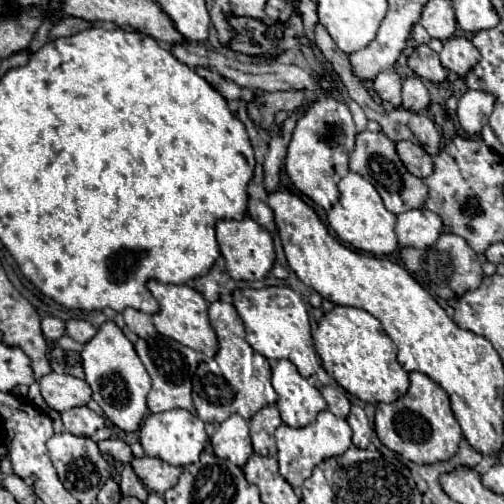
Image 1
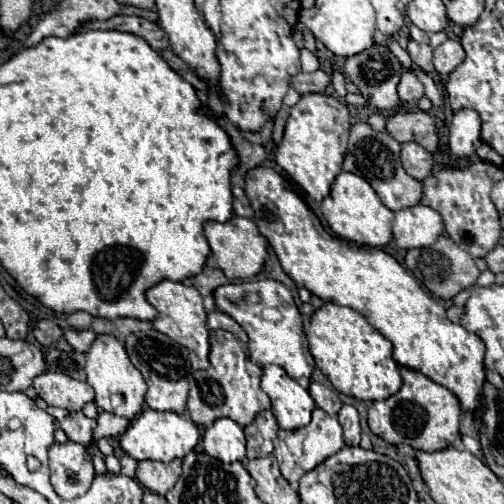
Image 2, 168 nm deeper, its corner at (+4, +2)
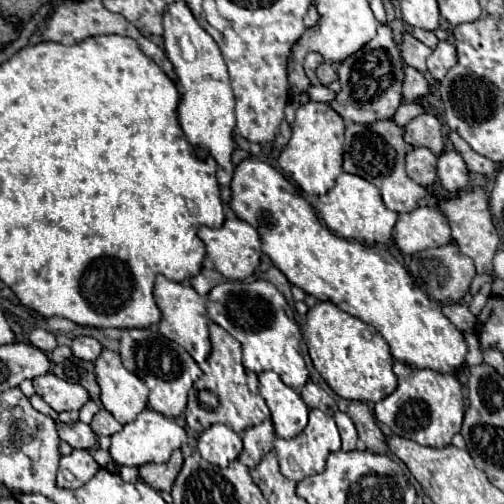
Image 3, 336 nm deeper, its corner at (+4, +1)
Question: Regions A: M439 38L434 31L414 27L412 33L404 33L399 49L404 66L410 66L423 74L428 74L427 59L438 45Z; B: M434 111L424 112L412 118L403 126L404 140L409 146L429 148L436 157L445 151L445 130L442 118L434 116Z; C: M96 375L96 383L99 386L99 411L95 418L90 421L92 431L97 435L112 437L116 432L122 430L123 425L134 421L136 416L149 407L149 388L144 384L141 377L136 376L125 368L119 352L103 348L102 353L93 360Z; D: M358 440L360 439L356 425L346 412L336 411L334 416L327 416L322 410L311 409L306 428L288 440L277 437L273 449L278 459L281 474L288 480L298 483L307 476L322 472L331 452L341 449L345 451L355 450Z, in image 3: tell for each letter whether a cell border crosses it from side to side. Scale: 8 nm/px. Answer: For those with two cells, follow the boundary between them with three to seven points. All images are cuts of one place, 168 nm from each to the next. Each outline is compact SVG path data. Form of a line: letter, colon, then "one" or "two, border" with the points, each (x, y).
A: two, border (410, 33), (421, 41), (432, 49)
B: one
C: two, border (100, 406), (104, 407), (122, 425)
D: two, border (333, 416), (339, 433), (341, 448)

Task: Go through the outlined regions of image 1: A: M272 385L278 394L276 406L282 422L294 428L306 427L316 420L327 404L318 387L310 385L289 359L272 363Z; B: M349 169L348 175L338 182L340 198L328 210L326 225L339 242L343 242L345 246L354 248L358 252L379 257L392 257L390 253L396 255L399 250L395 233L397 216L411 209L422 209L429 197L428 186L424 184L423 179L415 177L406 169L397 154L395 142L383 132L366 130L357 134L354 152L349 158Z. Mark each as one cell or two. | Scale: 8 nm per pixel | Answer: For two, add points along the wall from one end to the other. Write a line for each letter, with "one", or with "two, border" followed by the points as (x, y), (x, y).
A: one
B: two, border (350, 172), (353, 171), (361, 174), (379, 194), (383, 204), (396, 216)

